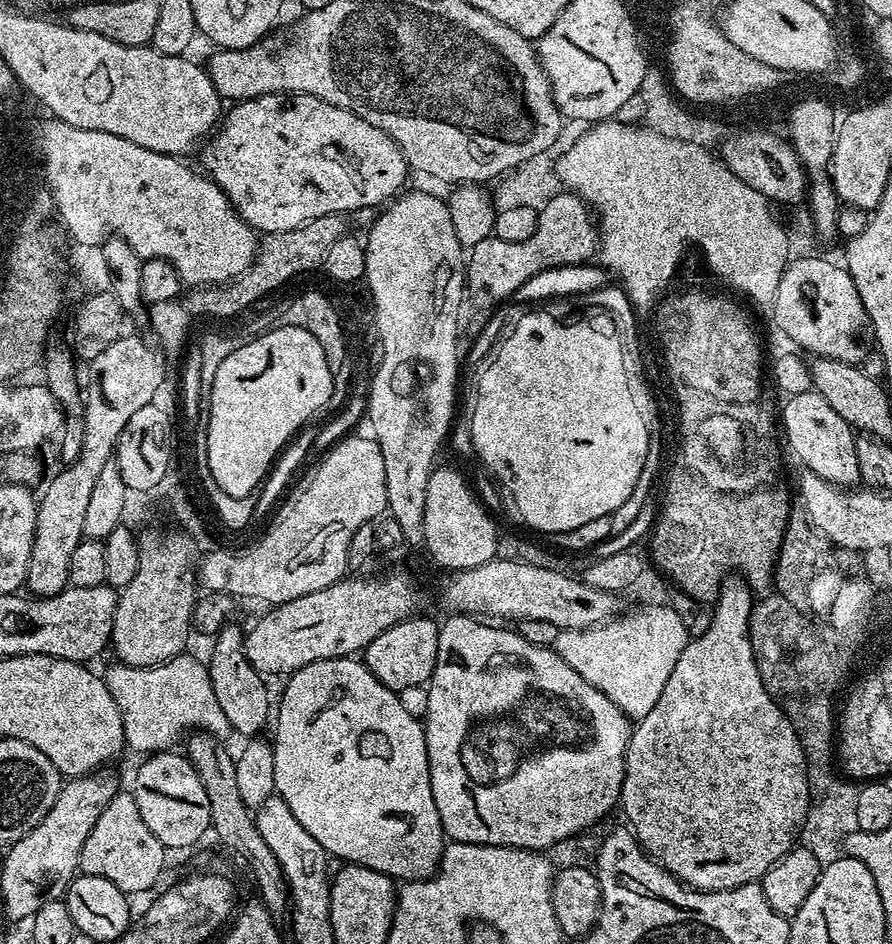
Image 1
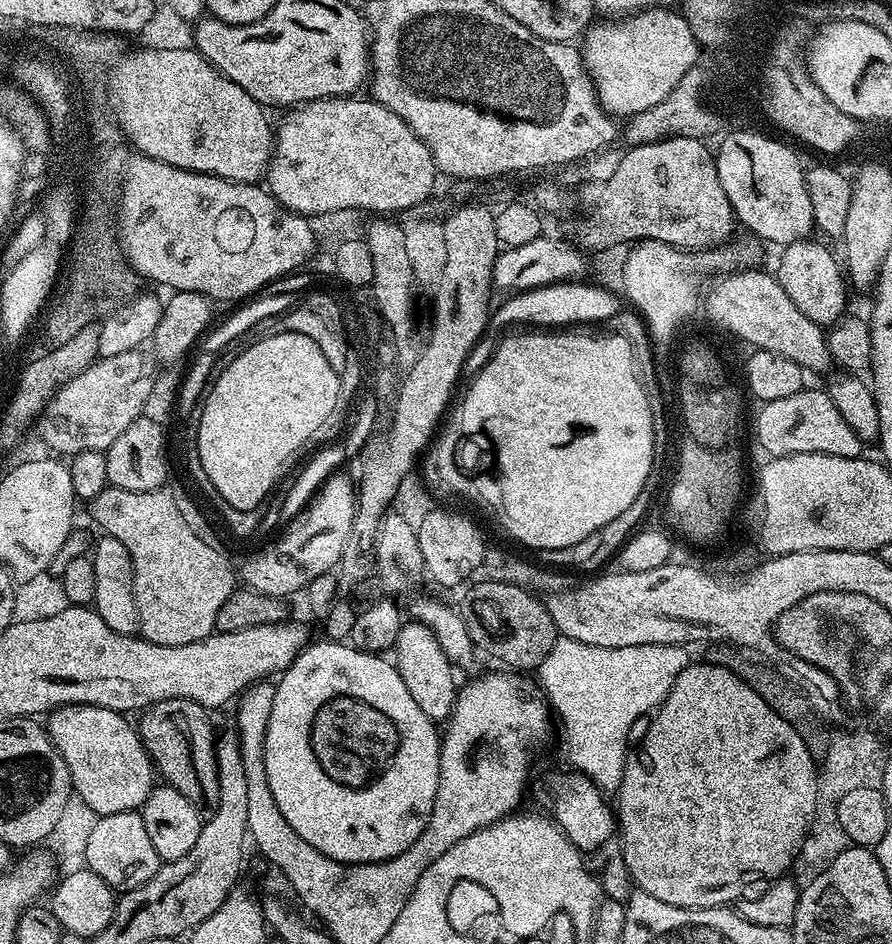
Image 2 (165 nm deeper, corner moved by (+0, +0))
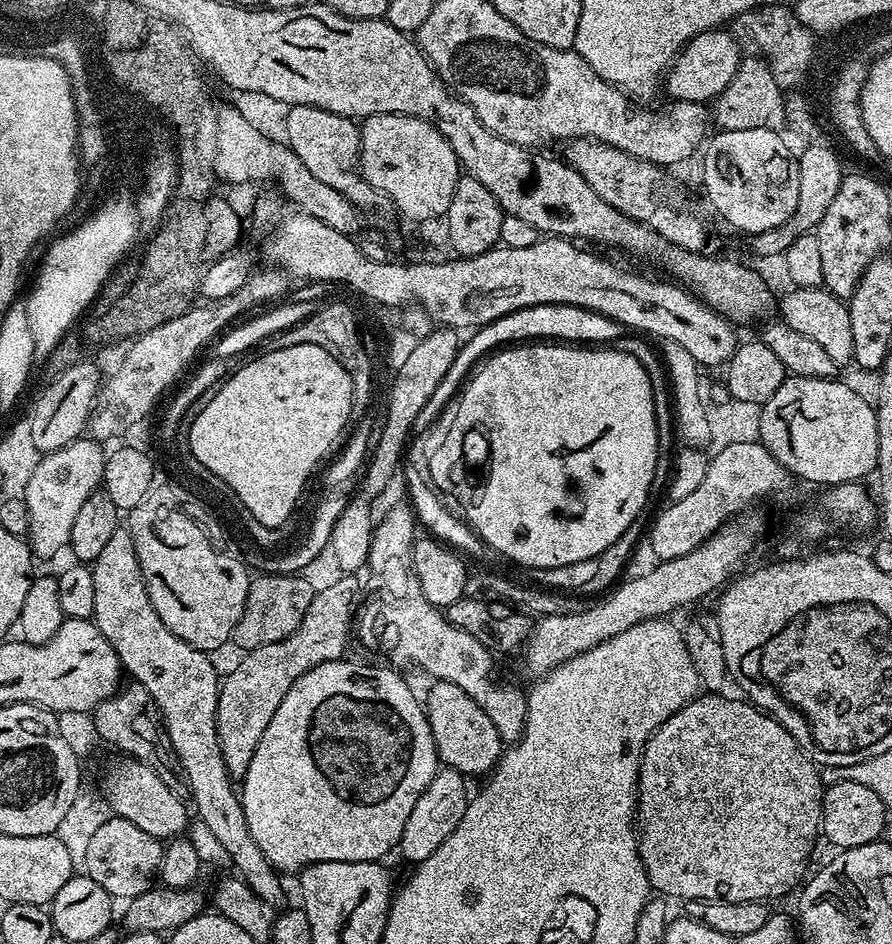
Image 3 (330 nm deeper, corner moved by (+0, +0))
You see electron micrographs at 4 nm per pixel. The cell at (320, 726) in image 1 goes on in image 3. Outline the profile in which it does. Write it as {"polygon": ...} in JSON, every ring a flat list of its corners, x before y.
{"polygon":[[349,658,322,662,322,666,314,666,290,690,286,690,286,698,274,710,274,718,270,718,270,726,266,726,266,734,262,734,262,742,258,742,258,750,254,750,254,758,250,758,250,766,242,777,244,789,239,789,240,805,246,814,246,826,250,826,250,834,254,842,258,842,258,850,266,854,273,868,281,874,299,873,301,868,318,862,366,862,367,860,383,861,388,851,395,849,402,838,406,820,414,809,419,795,426,790,438,769,436,743,428,725,428,713,425,705,416,701,412,688,399,676,395,667,375,668,372,664,355,664]]}

